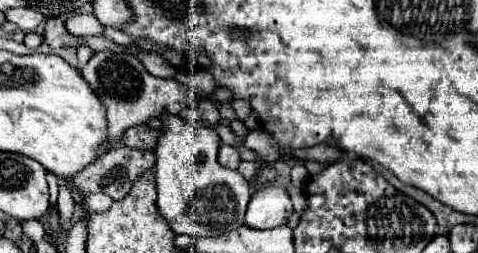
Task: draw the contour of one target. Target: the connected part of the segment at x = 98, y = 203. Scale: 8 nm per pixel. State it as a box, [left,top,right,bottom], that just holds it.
[84,194,114,212]

